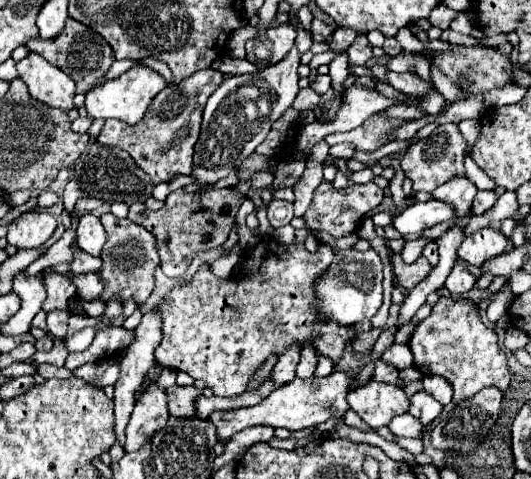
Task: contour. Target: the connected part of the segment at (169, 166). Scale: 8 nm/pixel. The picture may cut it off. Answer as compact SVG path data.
M201 69L179 85L167 85L149 105L147 117L139 125L127 125L117 119L107 119L101 129L101 145L111 145L127 151L133 161L151 177L153 185L173 181L177 175L189 175L193 171L193 147L199 139L201 113L207 97L223 83L225 75L215 69Z

